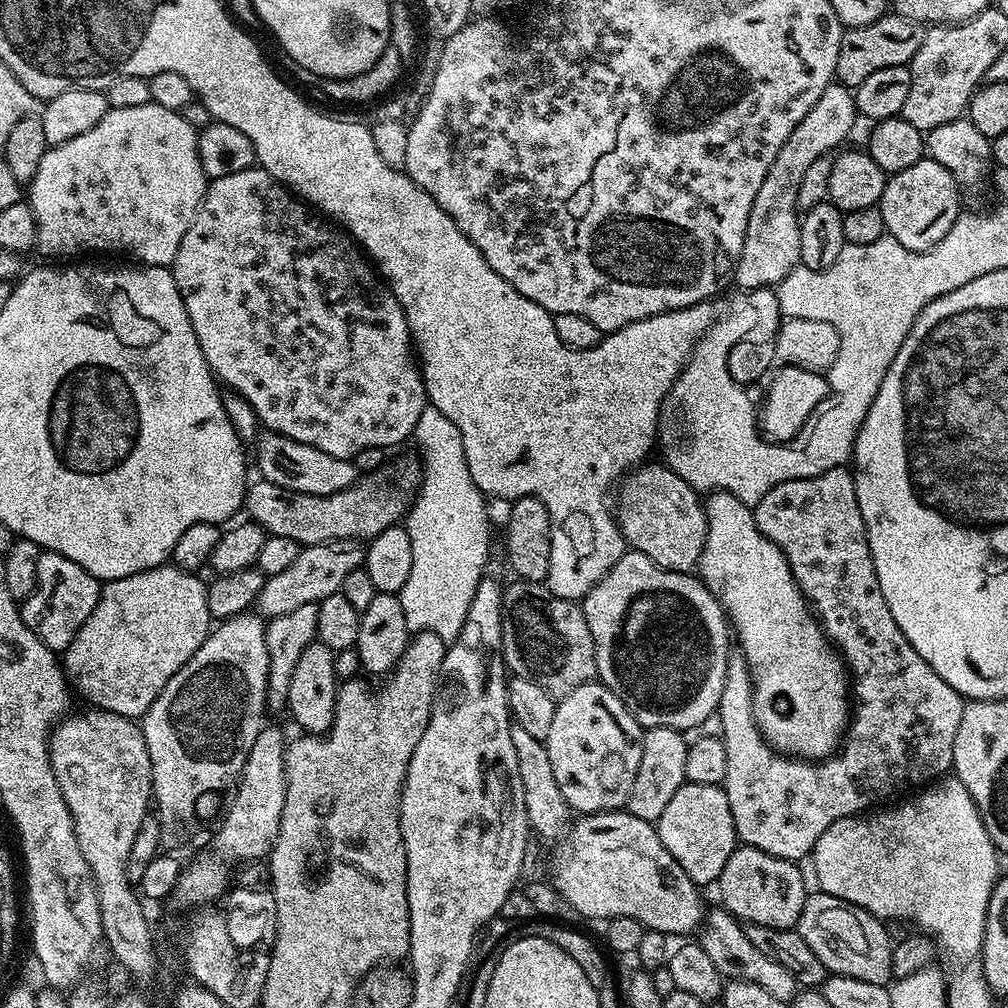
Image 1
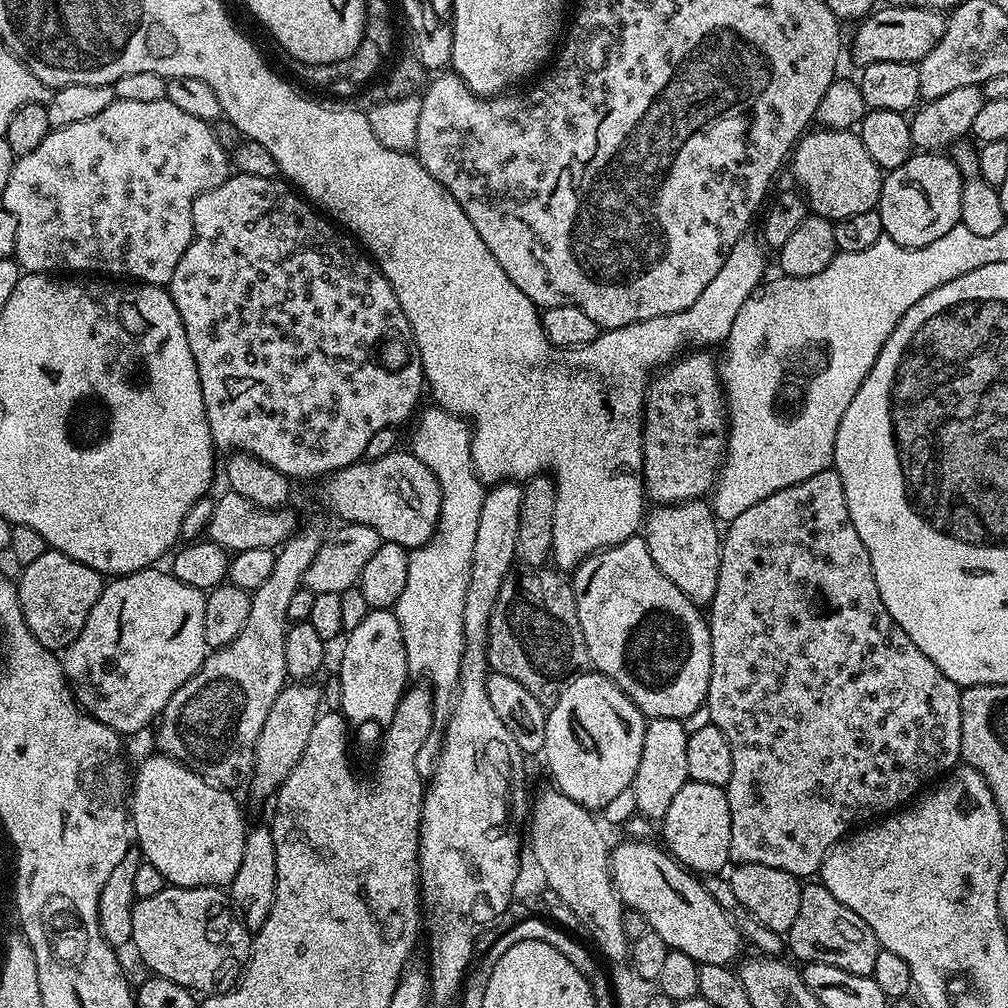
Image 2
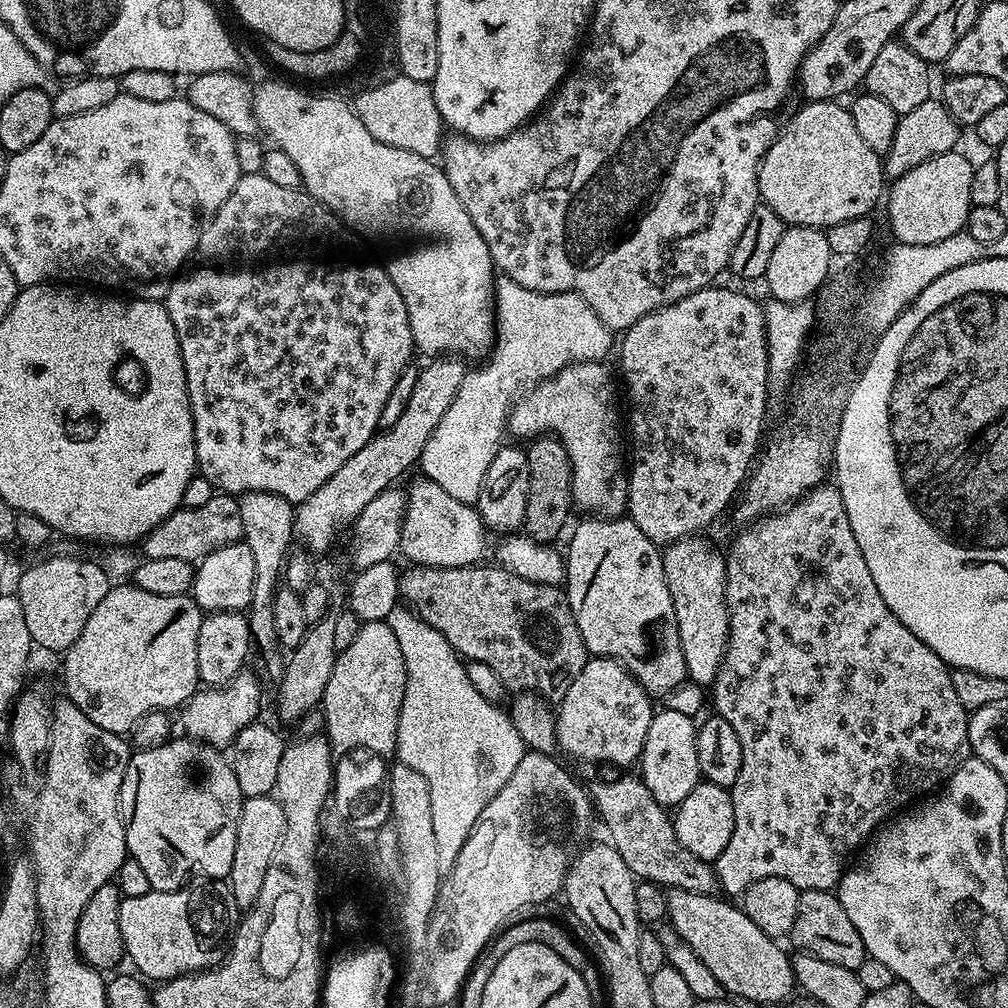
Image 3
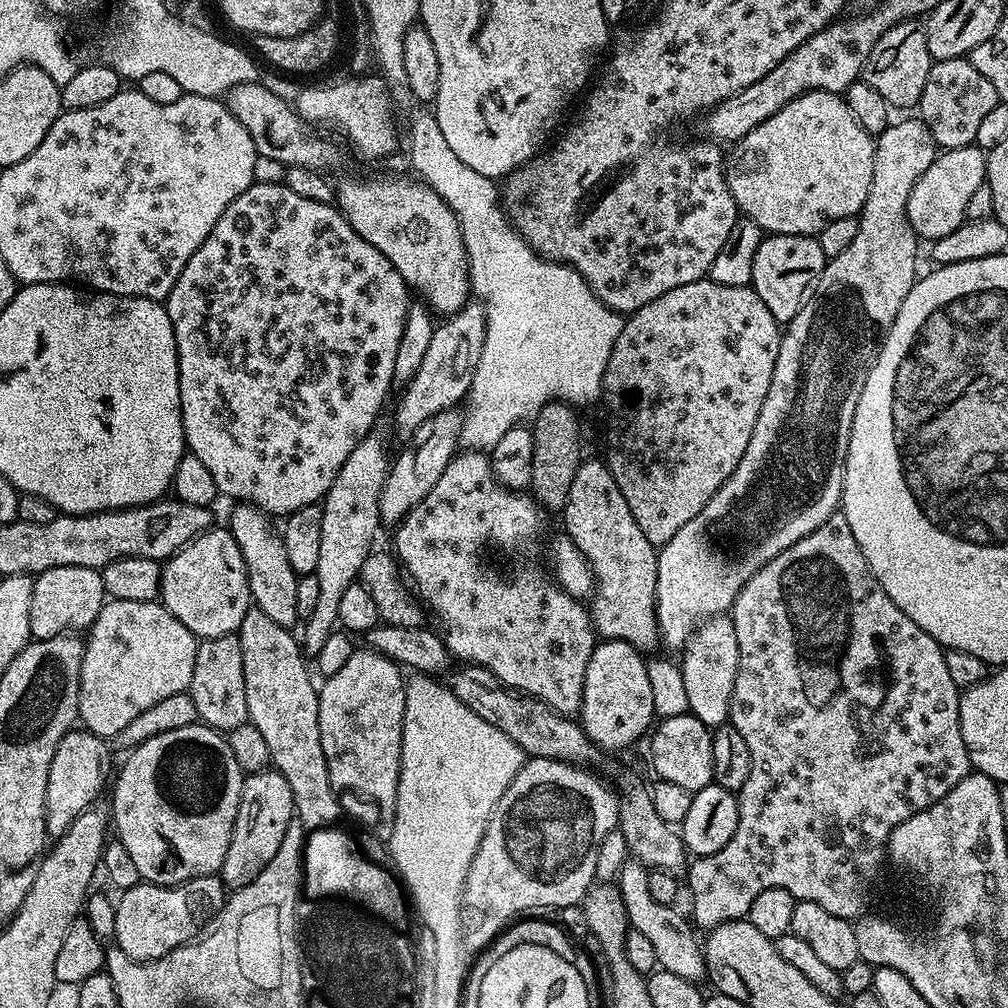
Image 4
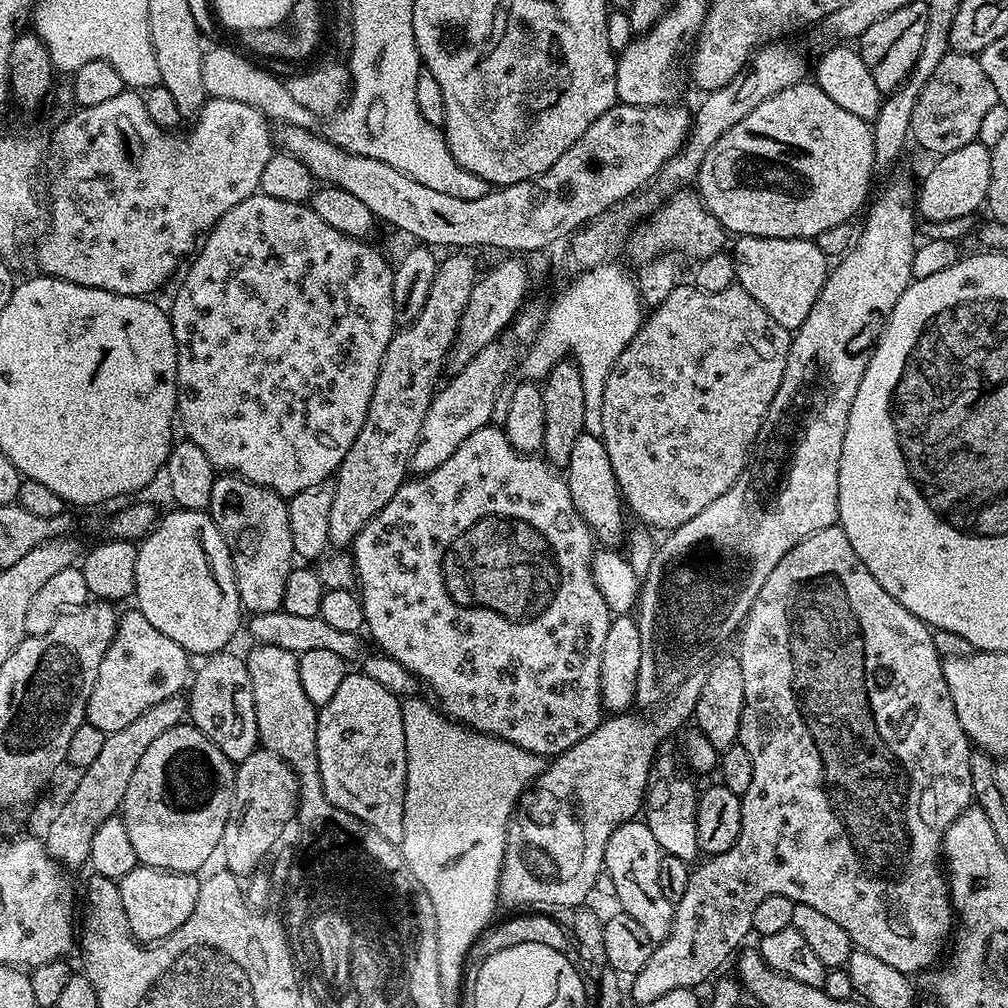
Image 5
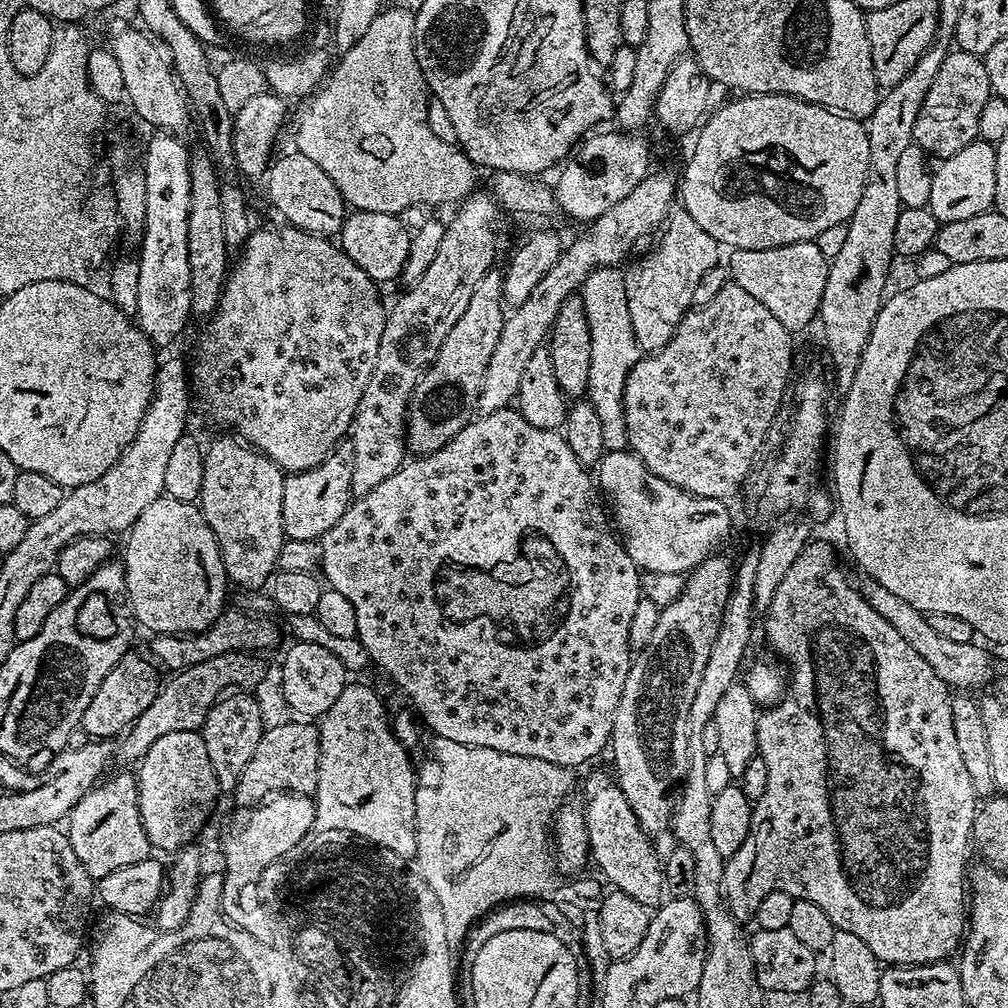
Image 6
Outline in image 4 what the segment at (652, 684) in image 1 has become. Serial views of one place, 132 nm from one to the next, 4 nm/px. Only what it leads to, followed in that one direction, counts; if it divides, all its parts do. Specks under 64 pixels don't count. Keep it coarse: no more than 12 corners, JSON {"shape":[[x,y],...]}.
{"shape":[[581,459],[563,531],[592,624],[652,654],[657,549],[603,459]]}

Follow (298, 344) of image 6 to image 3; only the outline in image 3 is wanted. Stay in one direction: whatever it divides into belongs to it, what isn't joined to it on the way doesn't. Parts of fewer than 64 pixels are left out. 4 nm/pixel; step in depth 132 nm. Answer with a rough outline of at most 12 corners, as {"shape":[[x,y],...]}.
{"shape":[[241,175],[166,297],[196,466],[295,506],[380,428],[406,302]]}

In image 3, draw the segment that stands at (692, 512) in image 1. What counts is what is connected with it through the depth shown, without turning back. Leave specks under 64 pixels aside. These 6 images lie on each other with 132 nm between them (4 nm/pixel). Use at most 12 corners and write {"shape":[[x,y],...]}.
{"shape":[[693,534],[663,549],[687,679],[728,645],[726,560]]}

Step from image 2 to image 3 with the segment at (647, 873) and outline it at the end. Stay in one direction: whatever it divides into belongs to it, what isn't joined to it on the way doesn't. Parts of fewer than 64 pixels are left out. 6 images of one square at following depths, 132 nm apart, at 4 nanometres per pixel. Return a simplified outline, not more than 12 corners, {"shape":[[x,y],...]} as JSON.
{"shape":[[667,893],[667,923],[729,997],[783,1005],[789,953],[719,895]]}

